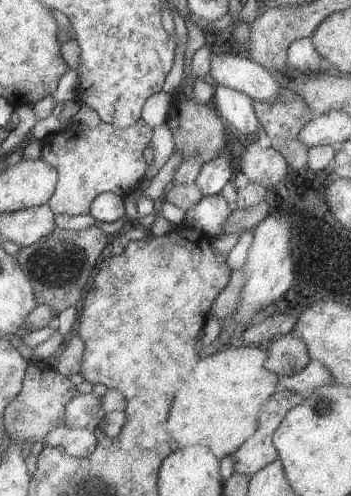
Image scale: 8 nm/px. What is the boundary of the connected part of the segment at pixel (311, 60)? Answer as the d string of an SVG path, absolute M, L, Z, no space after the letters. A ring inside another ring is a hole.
M310 37L291 42L288 47L286 66L293 74L320 73L330 71L332 68L332 65L317 53Z

